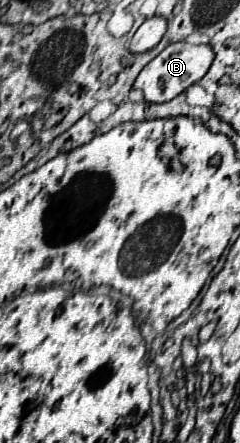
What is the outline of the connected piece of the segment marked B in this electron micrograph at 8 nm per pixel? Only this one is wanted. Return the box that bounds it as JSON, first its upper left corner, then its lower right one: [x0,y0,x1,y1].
[133,41,213,103]

